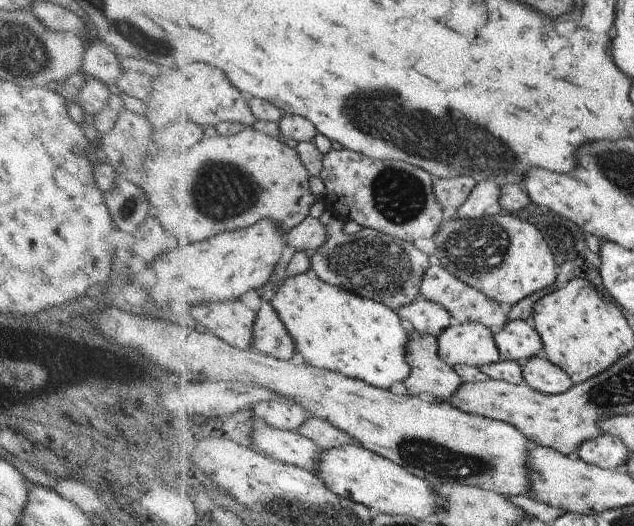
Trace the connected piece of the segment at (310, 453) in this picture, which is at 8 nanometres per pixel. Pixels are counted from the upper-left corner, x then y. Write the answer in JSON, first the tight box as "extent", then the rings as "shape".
{"extent":[255,421,324,472],"shape":[[[265,421],[261,425],[257,425],[255,431],[255,443],[263,452],[273,456],[277,460],[289,463],[293,466],[305,468],[306,471],[319,472],[320,466],[324,459],[323,449],[313,439],[302,435],[299,430],[283,430],[275,428]]]}

